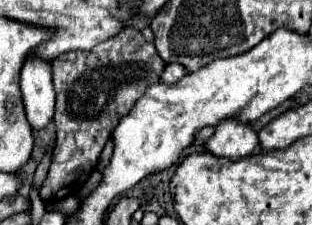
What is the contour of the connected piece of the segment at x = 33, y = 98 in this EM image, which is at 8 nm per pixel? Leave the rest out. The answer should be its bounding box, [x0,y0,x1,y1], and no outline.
[20,56,54,130]

